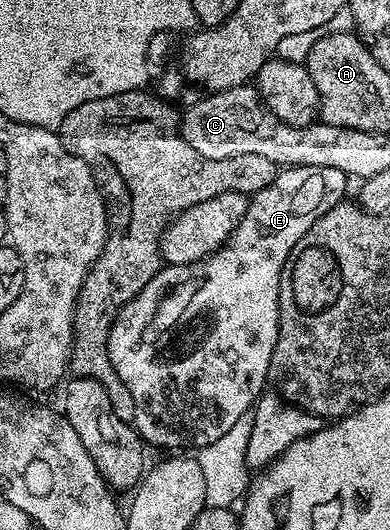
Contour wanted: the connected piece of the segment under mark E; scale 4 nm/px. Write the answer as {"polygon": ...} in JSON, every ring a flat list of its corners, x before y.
{"polygon":[[295,165,285,167,278,172,277,177,270,185,263,187,259,192,249,197,249,206,235,231,225,240,217,252,210,257,204,257,202,261,187,263,186,265,165,265,135,295,135,299,127,302,113,321,111,335,109,336,109,354,111,363,115,371,119,371,119,379,127,383,127,391,131,391,131,396,135,398,135,428,141,435,142,442,150,446,158,445,161,451,193,451,199,450,204,445,215,443,215,439,220,439,222,435,227,435,239,419,246,416,256,406,258,397,266,388,269,379,269,364,273,348,277,342,277,328,279,327,279,291,281,290,281,273,285,270,285,260,291,255,295,243,307,235,307,231,314,225,319,217,327,215,331,207,342,204,346,200,345,184,347,178,343,171,335,171,335,167,307,167,306,165]]}

